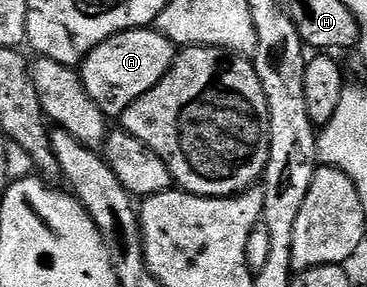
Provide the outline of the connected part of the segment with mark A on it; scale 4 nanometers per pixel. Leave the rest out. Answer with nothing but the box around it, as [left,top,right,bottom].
[81,27,176,118]

